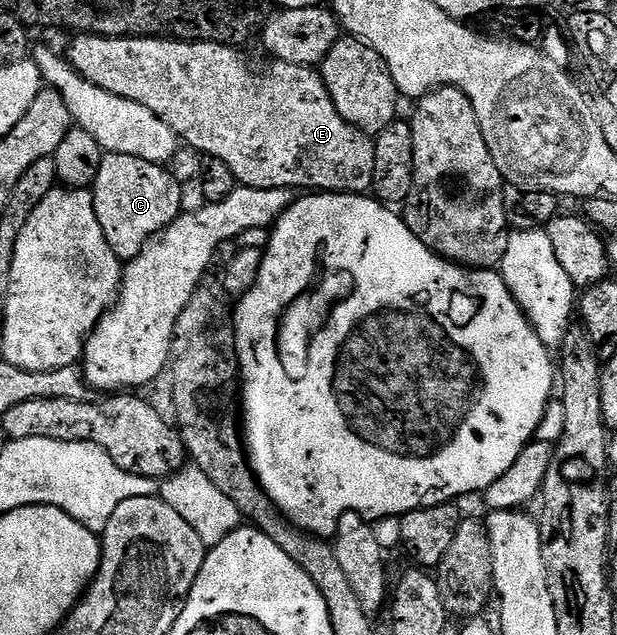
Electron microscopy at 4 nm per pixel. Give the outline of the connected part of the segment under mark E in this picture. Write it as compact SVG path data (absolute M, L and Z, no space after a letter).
M76 34L73 37L73 42L68 46L68 52L66 52L66 59L72 67L84 77L87 82L94 84L98 88L102 88L106 92L110 92L114 96L122 96L126 100L134 100L134 104L145 105L146 108L154 112L154 116L164 121L166 125L172 129L179 141L186 147L193 146L200 154L206 155L209 159L216 159L221 161L222 164L226 164L226 167L230 168L230 172L233 173L235 181L242 186L249 186L250 188L262 188L263 190L269 190L270 188L278 188L279 190L291 190L293 192L327 192L329 194L363 194L371 191L372 181L374 180L374 148L376 147L375 141L369 135L363 134L358 128L354 128L348 123L345 118L340 115L338 108L334 108L334 100L330 96L330 92L326 88L323 78L320 76L319 69L310 66L299 66L298 64L286 64L285 62L273 61L272 66L259 66L256 62L251 62L250 59L244 55L237 47L223 46L221 42L181 42L171 36L165 36L163 38L101 38L95 34Z

